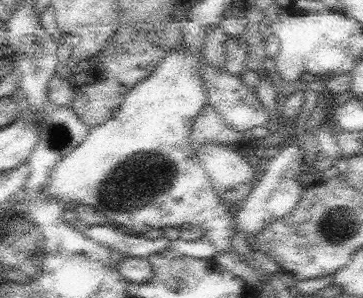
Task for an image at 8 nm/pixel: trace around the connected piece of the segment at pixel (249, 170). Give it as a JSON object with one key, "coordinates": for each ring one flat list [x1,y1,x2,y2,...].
{"coordinates":[[206,145,198,149,196,159,210,175,218,197,228,205,242,205,242,201,252,193,258,171,240,151,234,151,234,147]]}

